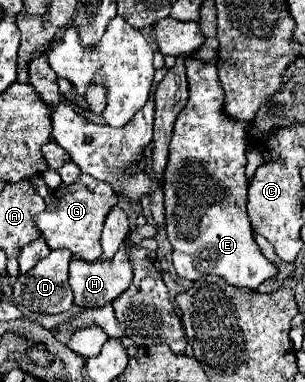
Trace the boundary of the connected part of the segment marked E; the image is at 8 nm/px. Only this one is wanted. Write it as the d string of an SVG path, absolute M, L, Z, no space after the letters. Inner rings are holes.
M185 56L185 66L187 66L187 80L189 80L189 100L185 104L185 108L181 110L181 114L177 116L175 120L175 128L173 128L173 138L171 138L171 144L169 144L169 162L167 162L167 168L165 168L165 174L163 174L163 192L165 192L165 220L167 220L167 238L173 246L173 266L177 270L177 274L181 278L187 278L187 280L199 280L201 276L205 274L215 274L215 276L221 276L225 278L229 284L235 284L235 286L247 286L247 288L257 288L261 282L265 282L267 278L271 278L277 268L261 254L255 238L253 238L253 232L251 232L251 226L249 226L249 218L247 218L247 176L245 176L245 150L247 150L247 122L243 120L231 120L225 112L223 112L223 86L219 84L219 74L217 74L217 68L215 68L215 62L211 64L203 64L201 60L195 60L193 56ZM197 142L205 142L205 150L197 148Z

